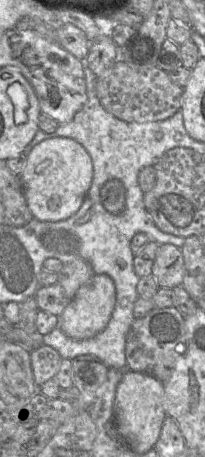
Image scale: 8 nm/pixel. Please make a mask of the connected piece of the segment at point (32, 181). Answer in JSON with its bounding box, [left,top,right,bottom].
[20,135,93,221]

